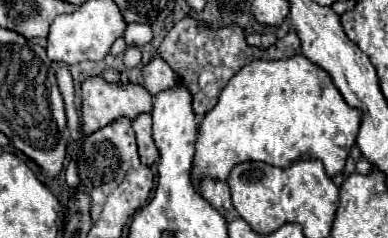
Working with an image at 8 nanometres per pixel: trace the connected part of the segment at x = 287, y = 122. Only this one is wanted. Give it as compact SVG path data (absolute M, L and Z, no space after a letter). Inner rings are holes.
M293 55L279 61L251 61L231 77L231 81L223 87L217 105L205 113L195 143L191 177L197 181L203 177L225 181L231 169L243 161L263 161L275 167L289 167L301 159L323 161L327 175L333 177L345 169L345 159L355 145L361 117L363 113L359 109L347 105L329 73L311 63L307 57Z

